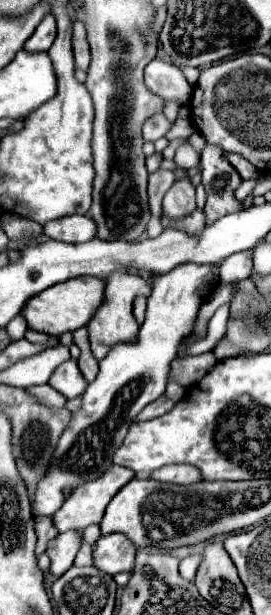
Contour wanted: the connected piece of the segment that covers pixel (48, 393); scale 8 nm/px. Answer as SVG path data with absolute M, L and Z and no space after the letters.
M44 384L44 386L32 386L30 388L30 394L38 398L38 402L50 406L50 408L64 408L66 404L66 398L62 394L58 394L50 384Z

